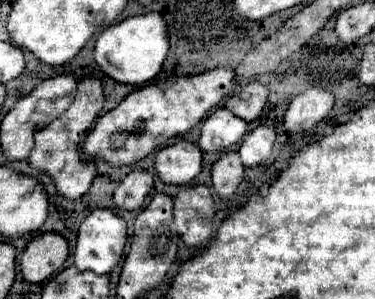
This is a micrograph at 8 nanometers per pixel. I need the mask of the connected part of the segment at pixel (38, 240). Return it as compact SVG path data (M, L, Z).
M42 232L28 242L20 270L28 282L44 282L58 274L66 258L68 240L58 232Z

